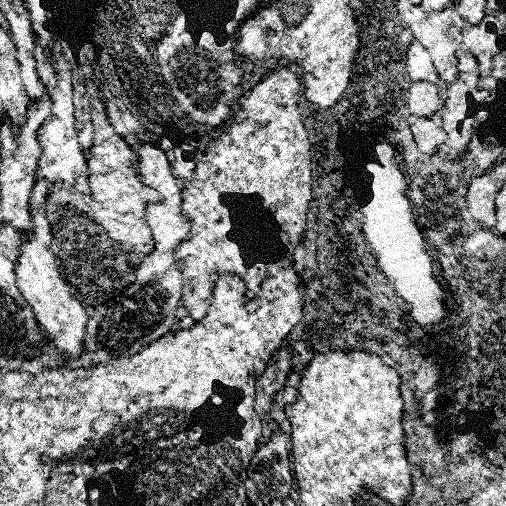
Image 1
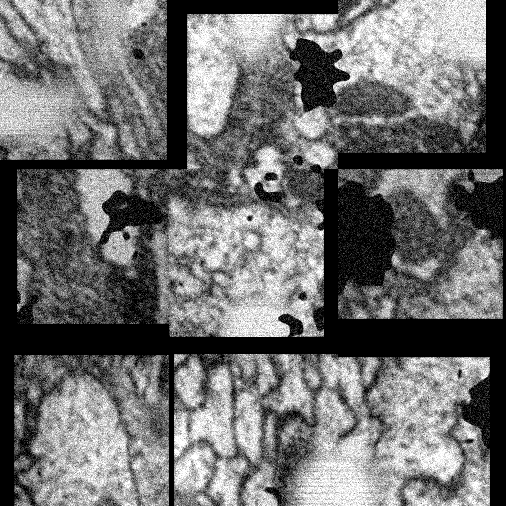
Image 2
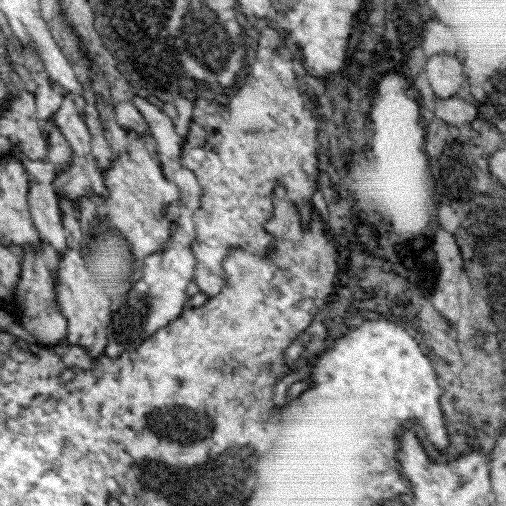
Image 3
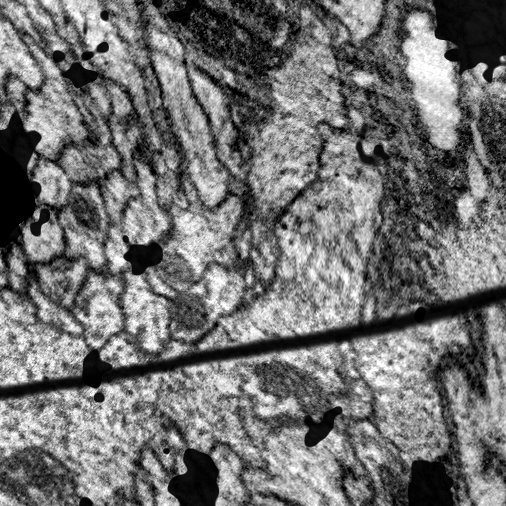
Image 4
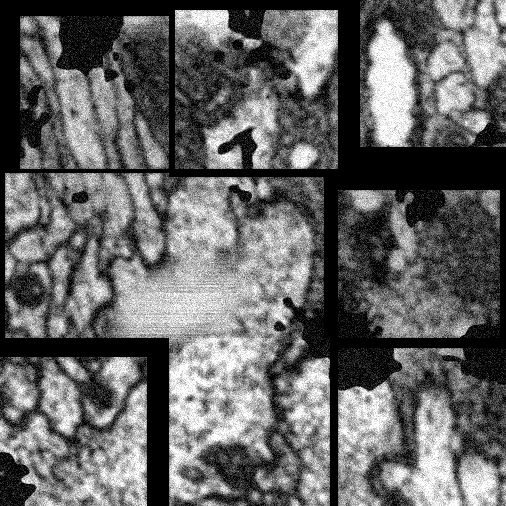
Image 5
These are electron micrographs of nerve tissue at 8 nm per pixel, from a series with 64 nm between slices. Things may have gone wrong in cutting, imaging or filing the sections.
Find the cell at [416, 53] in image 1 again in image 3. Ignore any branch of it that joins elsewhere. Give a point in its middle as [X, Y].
[437, 38]

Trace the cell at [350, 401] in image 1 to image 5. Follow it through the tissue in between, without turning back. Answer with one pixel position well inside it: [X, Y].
[346, 419]

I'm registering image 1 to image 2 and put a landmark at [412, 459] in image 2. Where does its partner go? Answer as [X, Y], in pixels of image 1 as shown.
[222, 248]

